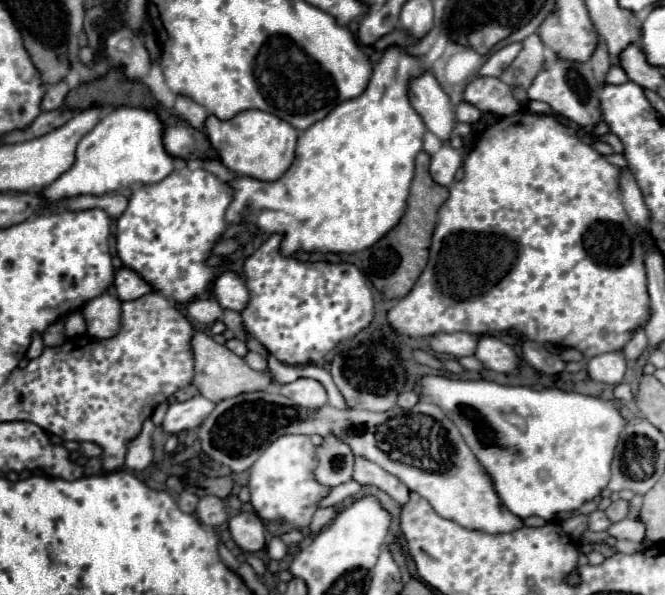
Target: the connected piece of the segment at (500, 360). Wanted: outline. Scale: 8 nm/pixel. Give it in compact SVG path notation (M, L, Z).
M481 336L477 342L477 350L475 350L475 358L483 362L485 368L493 370L493 372L513 372L517 374L517 366L519 366L519 358L515 354L515 350L511 346L507 346L505 342L497 340L497 338L489 338L489 336Z

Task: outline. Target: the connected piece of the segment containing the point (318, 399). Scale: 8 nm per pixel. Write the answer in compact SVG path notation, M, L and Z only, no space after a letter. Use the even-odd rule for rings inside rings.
M299 378L291 384L279 386L279 394L295 400L295 404L305 406L305 408L317 408L327 402L327 392L325 388L311 378Z

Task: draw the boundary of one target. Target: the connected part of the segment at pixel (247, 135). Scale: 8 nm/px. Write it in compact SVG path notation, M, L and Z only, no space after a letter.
M247 110L233 120L221 122L217 116L207 116L203 130L207 132L213 148L219 152L221 162L239 176L251 176L257 180L277 180L287 172L295 156L297 130L275 114L263 110Z

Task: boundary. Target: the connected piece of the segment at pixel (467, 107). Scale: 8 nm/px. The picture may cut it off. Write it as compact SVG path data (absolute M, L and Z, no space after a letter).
M469 102L457 104L457 122L469 122L469 124L473 124L473 122L479 120L479 116L481 116L481 112L473 104L469 104Z

